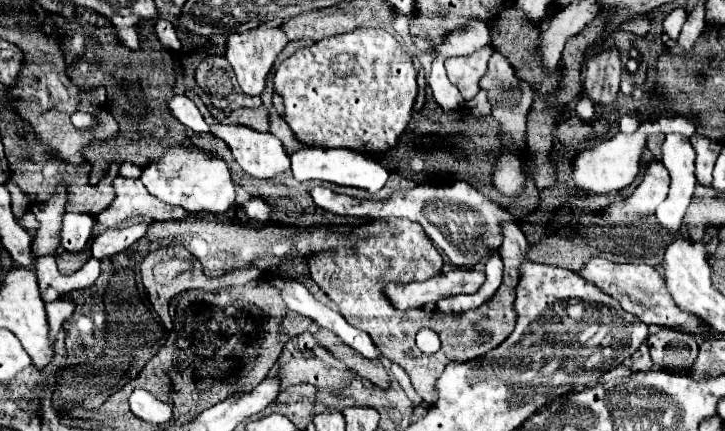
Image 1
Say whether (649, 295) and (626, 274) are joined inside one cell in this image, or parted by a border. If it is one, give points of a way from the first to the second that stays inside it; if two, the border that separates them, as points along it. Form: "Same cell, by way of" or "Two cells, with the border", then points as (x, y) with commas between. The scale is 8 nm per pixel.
Same cell, by way of (649, 292)

